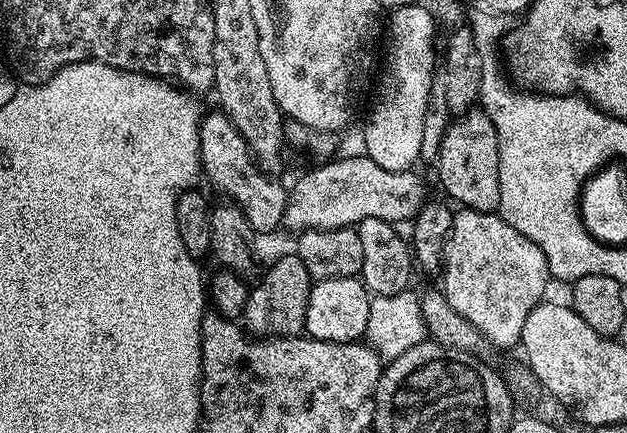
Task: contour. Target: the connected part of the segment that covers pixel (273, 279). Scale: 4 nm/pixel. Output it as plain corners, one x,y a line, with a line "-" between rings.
298,254
283,255
263,275
259,287
252,286
244,306
241,323
252,336
255,337
286,337
288,335
302,335
307,326
307,306
313,280
309,269
305,269
305,261
299,259

